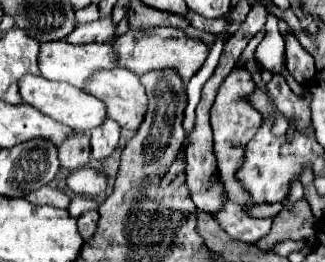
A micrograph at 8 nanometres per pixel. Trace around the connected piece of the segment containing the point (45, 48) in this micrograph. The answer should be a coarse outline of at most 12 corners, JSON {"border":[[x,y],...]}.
{"border":[[107,42],[41,44],[43,78],[83,90],[117,68]]}

